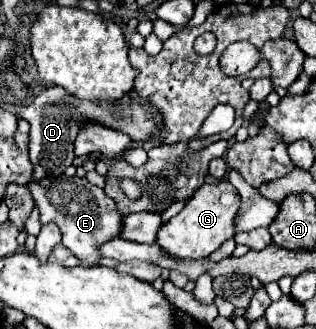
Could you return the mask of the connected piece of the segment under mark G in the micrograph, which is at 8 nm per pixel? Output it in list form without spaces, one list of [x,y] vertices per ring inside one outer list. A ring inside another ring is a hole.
[[[219,180],[217,184],[203,184],[195,190],[179,214],[173,216],[167,226],[161,226],[157,244],[179,258],[205,258],[215,252],[225,240],[235,236],[237,230],[233,226],[233,218],[237,216],[239,204],[241,196],[237,196],[235,188],[227,180]]]

